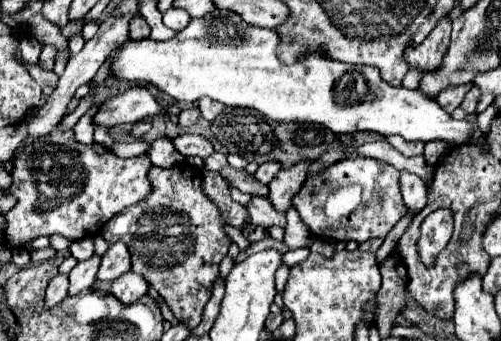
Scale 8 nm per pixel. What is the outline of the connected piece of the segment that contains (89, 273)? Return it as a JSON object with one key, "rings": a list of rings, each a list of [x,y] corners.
{"rings":[[[94,255],[92,259],[86,259],[86,261],[80,261],[68,275],[70,279],[70,287],[68,287],[68,295],[76,295],[84,289],[92,289],[92,285],[96,283],[96,273],[98,273],[98,267],[100,267],[100,257]]]}

